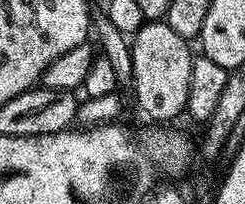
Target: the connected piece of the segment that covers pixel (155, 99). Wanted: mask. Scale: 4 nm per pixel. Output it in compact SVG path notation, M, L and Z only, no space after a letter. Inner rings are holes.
M162 20L147 21L133 35L132 42L134 46L131 45L128 51L131 54L132 89L138 97L138 106L147 114L144 114L147 119L158 124L170 124L186 108L188 80L194 63L190 54L191 43L176 36L176 32L172 32L172 28Z

